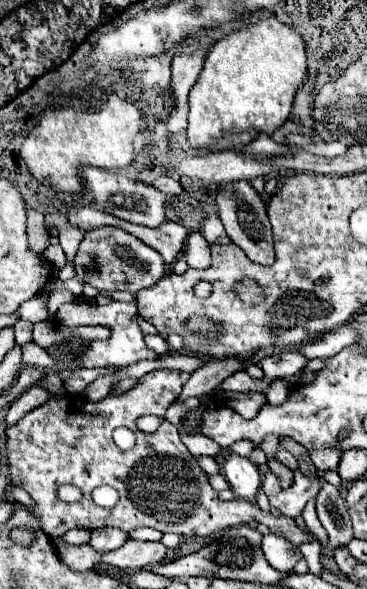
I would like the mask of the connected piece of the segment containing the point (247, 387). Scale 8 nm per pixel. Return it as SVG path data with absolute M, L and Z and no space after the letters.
M245 371L233 373L225 383L221 383L221 391L225 393L247 393L247 391L261 391L269 389L269 379L251 379Z

